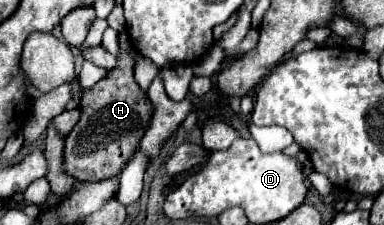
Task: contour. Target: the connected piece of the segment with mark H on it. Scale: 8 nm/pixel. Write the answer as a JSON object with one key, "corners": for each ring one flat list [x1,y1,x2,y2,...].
{"corners":[[125,32,119,34,119,42,119,66,93,88,83,90,81,118,65,138,65,168,81,182,101,182,119,176,129,158,139,150,139,142,151,124,153,104,133,78,135,60,129,56,129,38]]}

